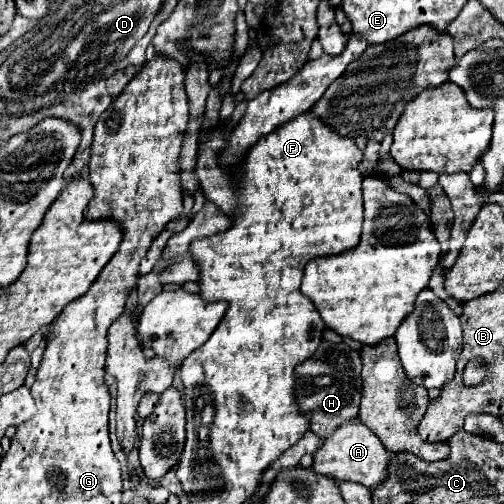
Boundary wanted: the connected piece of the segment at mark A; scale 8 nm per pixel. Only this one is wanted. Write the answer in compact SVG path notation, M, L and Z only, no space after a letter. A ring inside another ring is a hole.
M359 420L339 426L313 456L313 470L317 474L335 480L357 482L371 490L377 488L383 482L383 478L387 478L387 464L389 464L389 452L383 448L381 440Z

